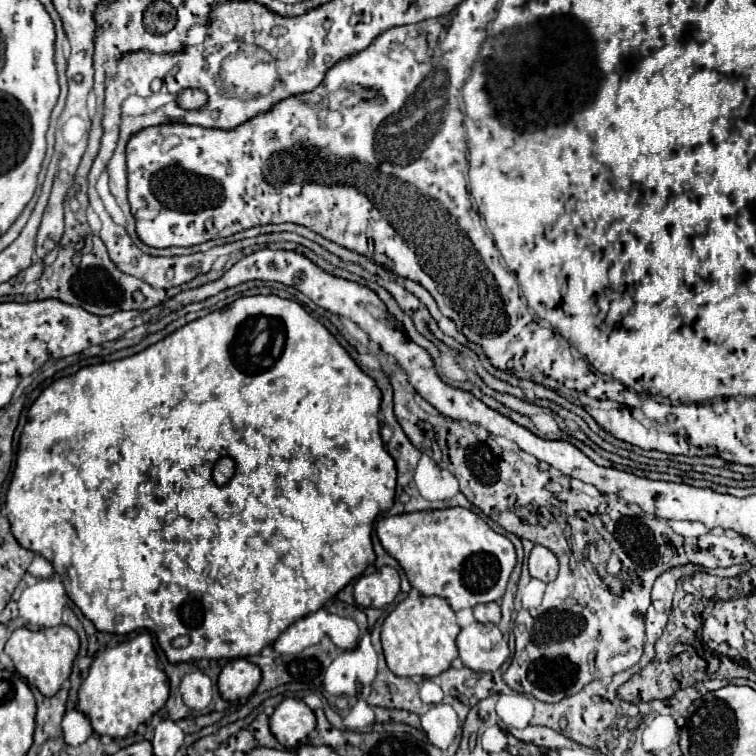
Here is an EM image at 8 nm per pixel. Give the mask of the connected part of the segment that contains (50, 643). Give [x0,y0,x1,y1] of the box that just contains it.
[6,624,80,696]

